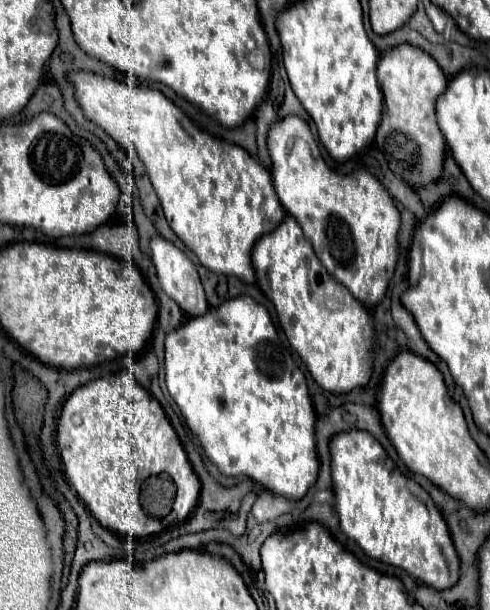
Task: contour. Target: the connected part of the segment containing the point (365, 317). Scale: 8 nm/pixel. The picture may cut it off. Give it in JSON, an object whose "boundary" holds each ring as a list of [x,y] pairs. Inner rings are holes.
{"boundary":[[[287,216],[273,232],[261,236],[253,248],[253,268],[257,272],[257,284],[273,300],[279,322],[289,344],[303,358],[313,380],[327,392],[347,394],[355,388],[365,388],[373,374],[373,342],[375,326],[369,310],[357,302],[345,286],[341,286],[317,260],[311,242],[305,238],[301,226],[293,216]]]}

